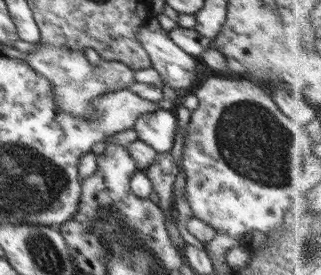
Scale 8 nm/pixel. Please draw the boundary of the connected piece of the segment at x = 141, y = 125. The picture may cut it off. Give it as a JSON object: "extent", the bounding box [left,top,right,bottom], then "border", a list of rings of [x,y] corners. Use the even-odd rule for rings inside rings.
{"extent":[134,109,177,153],"border":[[[157,109],[139,115],[134,128],[137,139],[149,144],[158,153],[171,151],[177,130],[175,110]]]}

